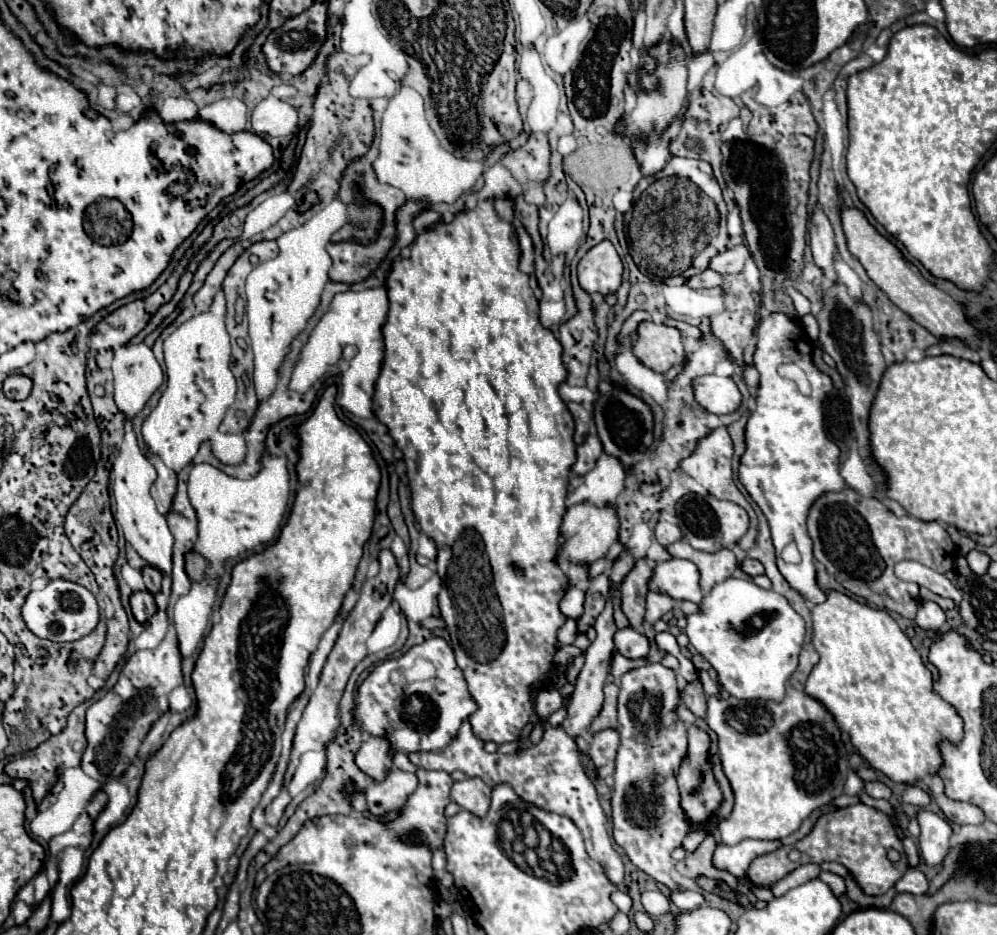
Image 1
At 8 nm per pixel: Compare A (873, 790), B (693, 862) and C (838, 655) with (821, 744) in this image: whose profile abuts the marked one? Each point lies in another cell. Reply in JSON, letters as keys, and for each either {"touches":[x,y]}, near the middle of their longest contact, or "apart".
{"A":"apart","B":{"touches":[698,846]},"C":{"touches":[815,697]}}

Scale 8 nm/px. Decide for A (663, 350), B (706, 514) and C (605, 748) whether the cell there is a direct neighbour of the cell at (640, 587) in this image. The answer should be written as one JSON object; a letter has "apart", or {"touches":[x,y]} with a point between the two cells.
{"A":"apart","B":"apart","C":"apart"}

